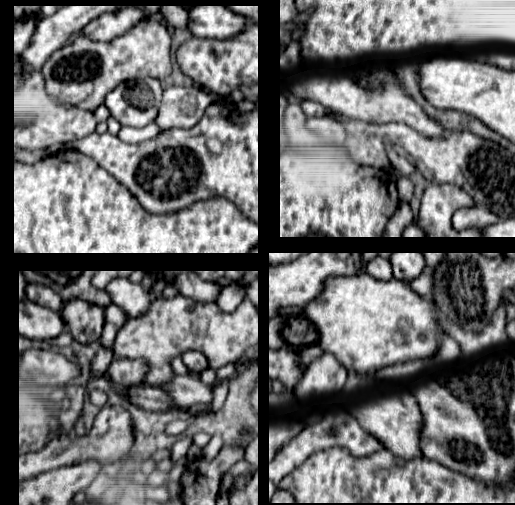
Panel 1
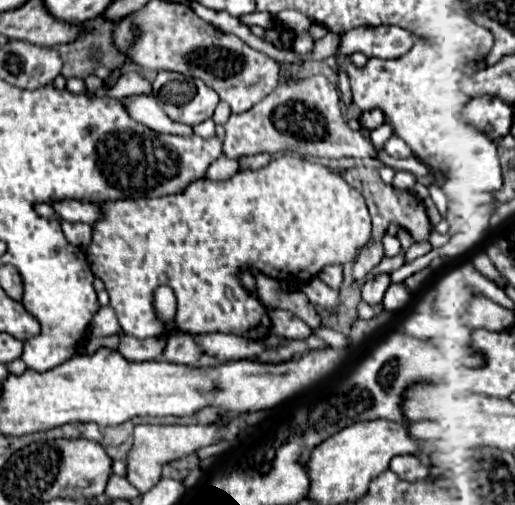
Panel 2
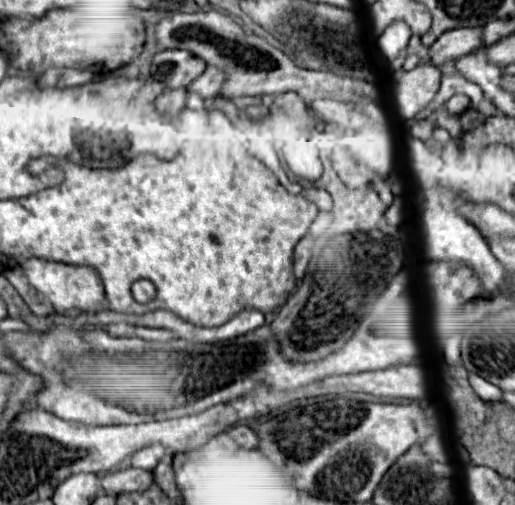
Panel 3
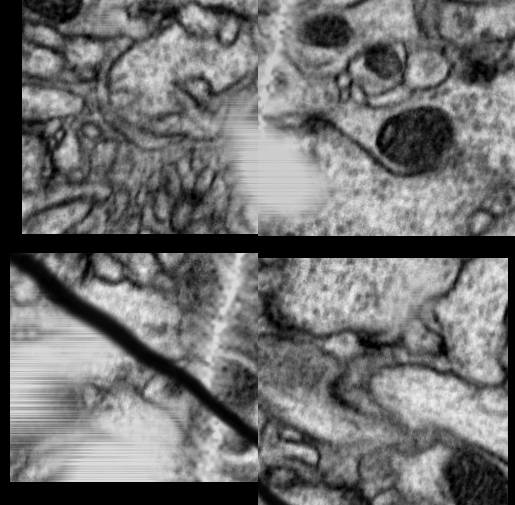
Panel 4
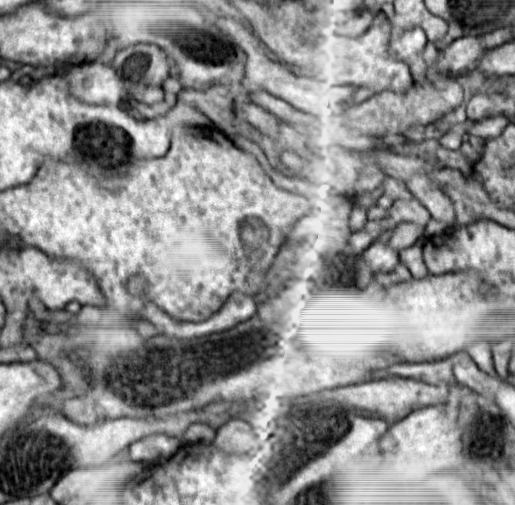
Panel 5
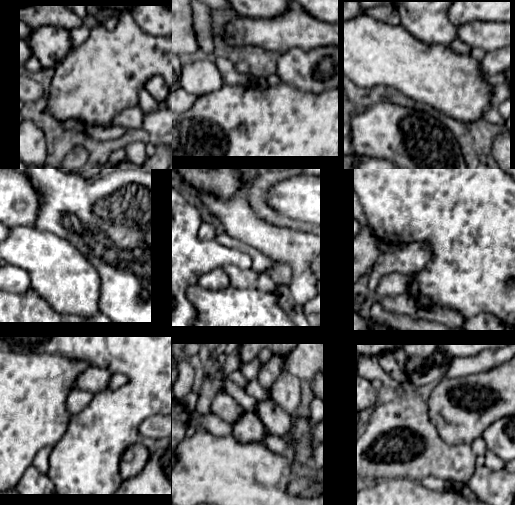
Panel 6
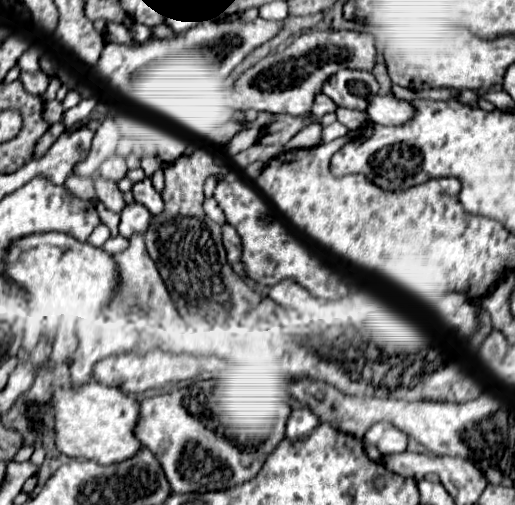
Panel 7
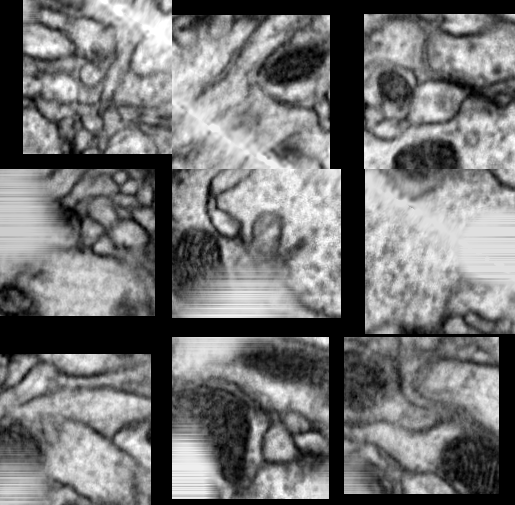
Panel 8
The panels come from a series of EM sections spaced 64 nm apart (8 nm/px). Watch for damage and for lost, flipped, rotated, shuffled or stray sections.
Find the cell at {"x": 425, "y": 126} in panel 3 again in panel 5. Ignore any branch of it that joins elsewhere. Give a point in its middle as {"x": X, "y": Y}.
{"x": 419, "y": 133}

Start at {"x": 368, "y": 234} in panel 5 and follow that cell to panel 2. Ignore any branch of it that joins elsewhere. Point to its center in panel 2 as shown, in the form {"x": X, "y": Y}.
{"x": 372, "y": 293}

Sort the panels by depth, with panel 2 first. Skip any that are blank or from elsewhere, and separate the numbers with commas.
2, 6, 4, 1, 8, 5, 7, 3

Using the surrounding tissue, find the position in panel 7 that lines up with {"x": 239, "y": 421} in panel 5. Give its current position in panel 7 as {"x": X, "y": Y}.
{"x": 301, "y": 410}

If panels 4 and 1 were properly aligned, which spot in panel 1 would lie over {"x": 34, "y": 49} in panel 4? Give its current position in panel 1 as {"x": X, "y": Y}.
{"x": 40, "y": 312}

